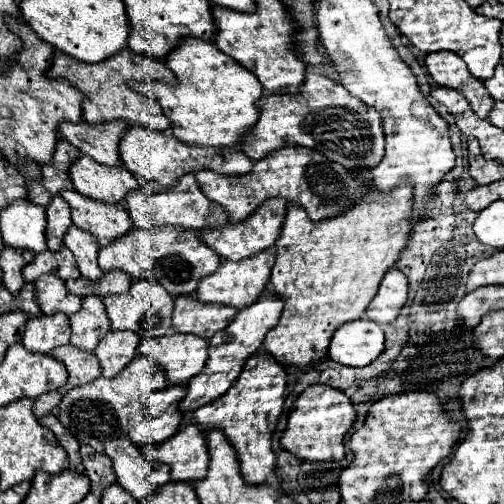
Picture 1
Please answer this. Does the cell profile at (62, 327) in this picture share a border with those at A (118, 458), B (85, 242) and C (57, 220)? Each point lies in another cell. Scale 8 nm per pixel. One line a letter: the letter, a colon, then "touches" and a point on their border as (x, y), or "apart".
A: apart
B: apart
C: apart

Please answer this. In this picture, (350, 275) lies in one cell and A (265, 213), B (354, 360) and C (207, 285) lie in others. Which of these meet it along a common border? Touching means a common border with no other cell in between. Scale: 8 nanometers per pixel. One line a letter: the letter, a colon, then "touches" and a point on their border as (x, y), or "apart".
A: touches (282, 227)
B: touches (336, 329)
C: touches (272, 268)

